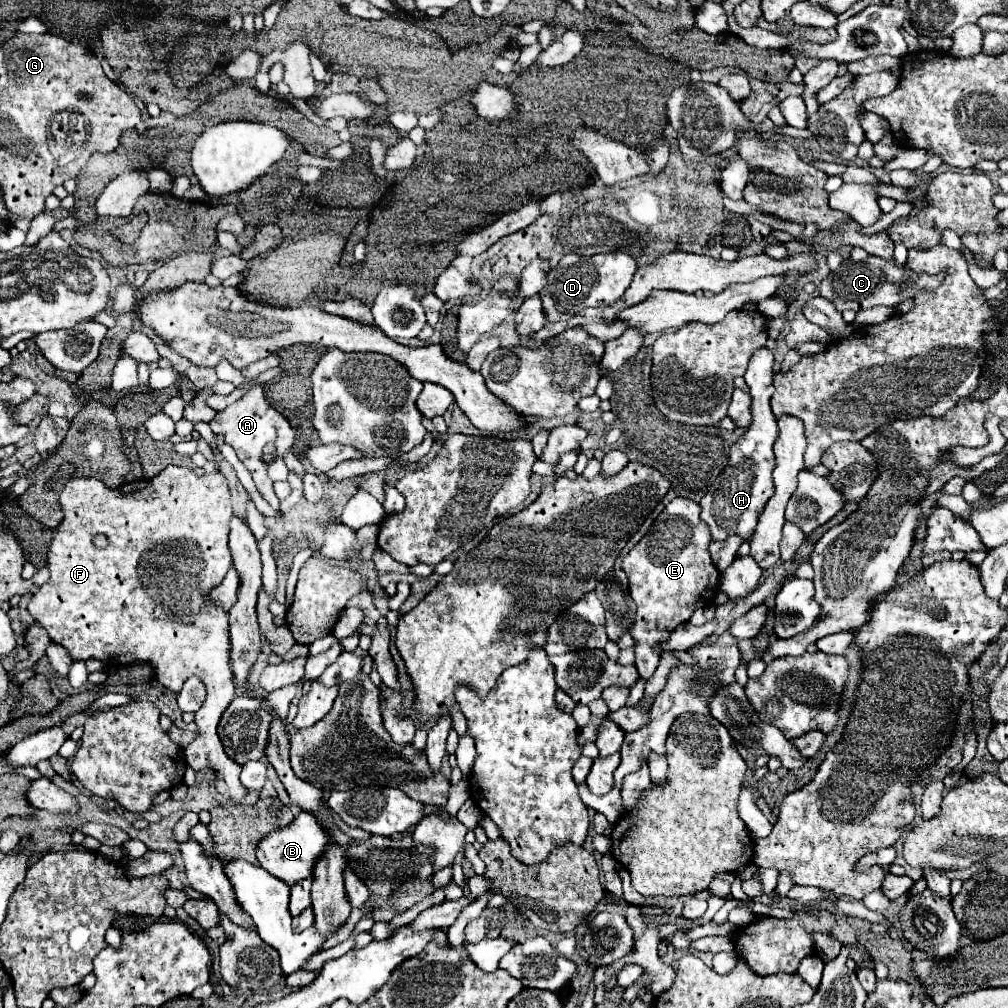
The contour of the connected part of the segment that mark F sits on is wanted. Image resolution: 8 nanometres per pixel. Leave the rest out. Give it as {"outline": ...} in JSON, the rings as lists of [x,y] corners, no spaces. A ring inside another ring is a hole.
{"outline":[[[165,467],[165,469],[163,469],[157,477],[153,477],[153,479],[141,479],[141,481],[135,481],[135,483],[125,483],[125,485],[121,485],[121,487],[117,487],[117,489],[107,489],[101,481],[95,481],[95,479],[91,479],[91,481],[85,481],[85,479],[71,479],[71,481],[65,485],[63,493],[61,493],[61,507],[63,507],[65,517],[63,517],[61,525],[57,527],[55,537],[53,537],[53,541],[51,541],[51,545],[49,545],[49,551],[47,551],[47,567],[49,567],[51,577],[49,577],[49,581],[47,581],[45,585],[41,585],[39,591],[31,597],[31,601],[29,601],[29,605],[27,605],[29,613],[33,615],[33,619],[35,619],[37,623],[41,623],[41,625],[47,629],[51,641],[63,645],[63,647],[69,651],[69,655],[71,655],[73,659],[83,659],[83,661],[85,661],[85,659],[103,659],[103,661],[107,661],[109,665],[131,665],[131,663],[137,663],[137,661],[139,661],[139,663],[145,661],[145,663],[151,663],[151,665],[155,667],[155,677],[157,677],[157,681],[159,681],[163,687],[171,689],[171,691],[173,691],[173,659],[177,659],[177,685],[179,685],[179,687],[185,683],[185,679],[187,679],[189,675],[201,677],[203,683],[207,685],[207,699],[205,699],[205,703],[203,703],[201,708],[195,713],[194,721],[197,725],[197,737],[195,737],[187,747],[183,747],[185,761],[187,761],[187,765],[191,765],[193,769],[211,767],[211,769],[215,771],[213,783],[215,783],[217,793],[221,793],[223,797],[229,797],[231,801],[237,801],[237,803],[239,803],[239,801],[247,795],[247,789],[245,789],[245,787],[241,785],[241,781],[239,781],[241,767],[239,767],[235,761],[231,761],[231,759],[227,757],[227,753],[225,753],[225,749],[223,749],[223,745],[221,745],[221,741],[219,741],[219,735],[217,735],[217,723],[219,723],[223,711],[227,709],[227,705],[229,705],[231,699],[233,699],[233,681],[231,681],[231,679],[233,679],[233,673],[231,673],[231,669],[229,669],[229,647],[231,647],[231,643],[229,643],[229,625],[227,625],[227,613],[221,611],[221,607],[215,607],[215,605],[209,607],[209,605],[207,605],[207,593],[211,591],[211,587],[215,587],[215,585],[219,585],[219,583],[223,581],[225,573],[227,573],[229,567],[231,567],[231,551],[229,551],[229,547],[227,547],[227,533],[229,533],[227,523],[229,523],[229,519],[233,517],[233,513],[231,513],[231,501],[229,501],[229,487],[227,487],[227,481],[225,481],[223,473],[213,471],[211,475],[201,475],[201,477],[199,477],[195,471],[185,469],[185,467]],[[95,535],[105,535],[105,537],[107,537],[107,547],[105,547],[105,549],[97,549],[97,547],[93,545],[93,537],[95,537]]]}

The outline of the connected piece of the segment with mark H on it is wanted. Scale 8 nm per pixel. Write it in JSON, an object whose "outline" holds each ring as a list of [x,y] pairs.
{"outline":[[[759,349],[749,361],[749,369],[745,373],[745,383],[751,395],[751,415],[753,423],[747,433],[731,447],[729,467],[717,477],[711,489],[699,501],[701,519],[711,529],[713,539],[727,539],[729,535],[739,535],[743,541],[751,541],[755,533],[755,523],[763,513],[765,503],[773,495],[773,469],[775,455],[773,445],[777,439],[777,419],[769,407],[769,399],[775,391],[773,387],[773,353],[769,349]]]}

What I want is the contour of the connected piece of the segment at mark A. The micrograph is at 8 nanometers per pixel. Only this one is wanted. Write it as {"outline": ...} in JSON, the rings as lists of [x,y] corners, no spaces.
{"outline":[[[253,385],[249,387],[249,391],[235,401],[233,405],[229,405],[227,409],[223,409],[221,413],[217,413],[217,417],[211,421],[211,429],[215,431],[215,435],[223,437],[223,441],[227,445],[231,445],[237,453],[237,457],[243,461],[243,465],[251,471],[251,477],[259,489],[259,493],[265,497],[265,501],[275,507],[279,505],[277,495],[273,493],[273,481],[267,475],[267,463],[263,461],[263,447],[267,443],[275,445],[275,457],[285,459],[285,455],[289,453],[291,445],[293,445],[293,437],[295,437],[295,429],[289,425],[289,421],[271,407],[271,403],[265,399],[263,395],[263,387],[261,385]]]}

